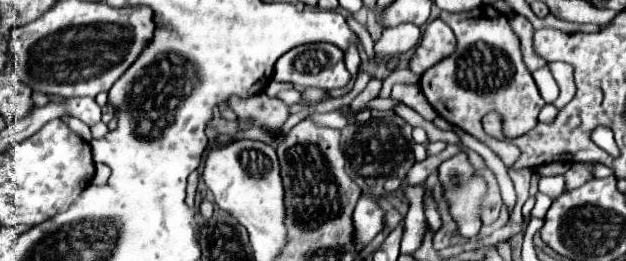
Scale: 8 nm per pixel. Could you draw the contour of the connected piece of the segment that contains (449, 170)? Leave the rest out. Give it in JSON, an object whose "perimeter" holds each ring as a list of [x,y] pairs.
{"perimeter":[[[458,152],[438,168],[438,178],[446,190],[450,202],[450,214],[454,216],[460,234],[474,238],[480,232],[480,202],[486,194],[486,182],[476,178],[474,166],[464,152]]]}

